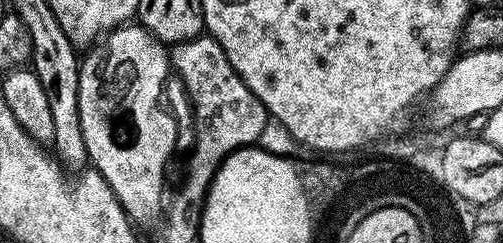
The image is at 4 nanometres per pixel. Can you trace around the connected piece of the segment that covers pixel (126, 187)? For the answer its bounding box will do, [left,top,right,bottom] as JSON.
[78,22,178,226]

